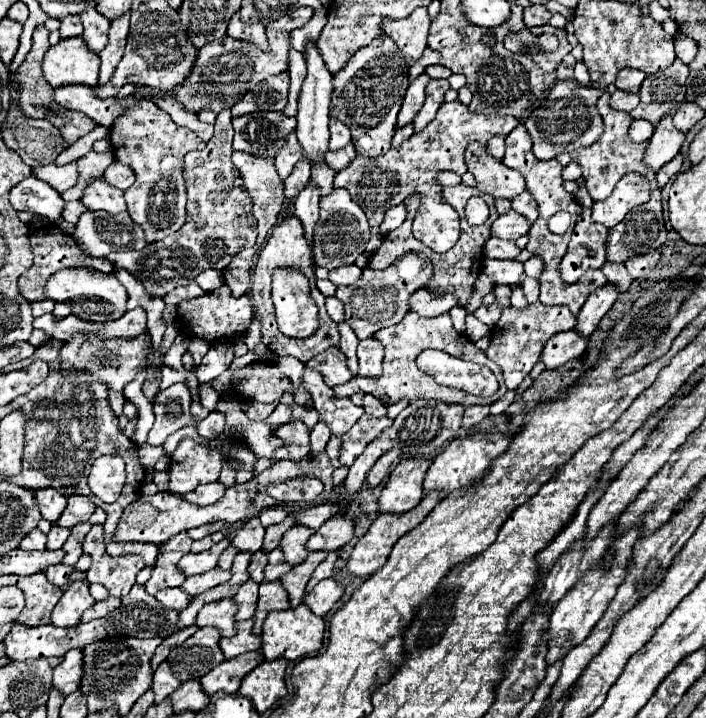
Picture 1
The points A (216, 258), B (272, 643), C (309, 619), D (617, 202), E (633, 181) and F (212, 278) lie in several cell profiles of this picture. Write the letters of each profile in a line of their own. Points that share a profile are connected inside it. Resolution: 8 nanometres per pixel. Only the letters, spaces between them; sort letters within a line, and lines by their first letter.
A
B C
D E
F

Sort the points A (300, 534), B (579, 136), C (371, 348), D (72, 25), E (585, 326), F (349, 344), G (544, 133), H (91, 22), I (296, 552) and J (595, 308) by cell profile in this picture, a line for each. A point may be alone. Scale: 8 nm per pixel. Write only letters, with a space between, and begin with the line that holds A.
A I
B G
C
D
E J
F
H

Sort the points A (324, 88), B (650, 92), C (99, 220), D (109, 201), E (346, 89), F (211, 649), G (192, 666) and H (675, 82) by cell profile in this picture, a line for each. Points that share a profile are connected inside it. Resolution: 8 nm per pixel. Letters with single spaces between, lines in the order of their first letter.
A
B H
C
D
E
F G

